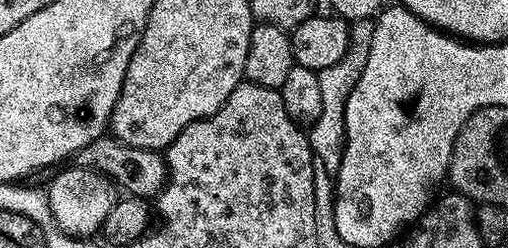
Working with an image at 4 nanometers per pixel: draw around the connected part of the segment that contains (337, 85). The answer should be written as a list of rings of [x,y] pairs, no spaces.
[[[357,19],[350,24],[349,43],[347,53],[334,65],[317,72],[319,81],[319,94],[322,96],[319,117],[310,124],[307,134],[309,147],[313,150],[313,156],[318,164],[323,165],[322,170],[326,174],[336,174],[342,163],[342,155],[345,152],[346,143],[346,103],[355,82],[362,76],[363,68],[367,63],[367,55],[370,52],[371,37],[373,36],[374,22],[368,19]]]

